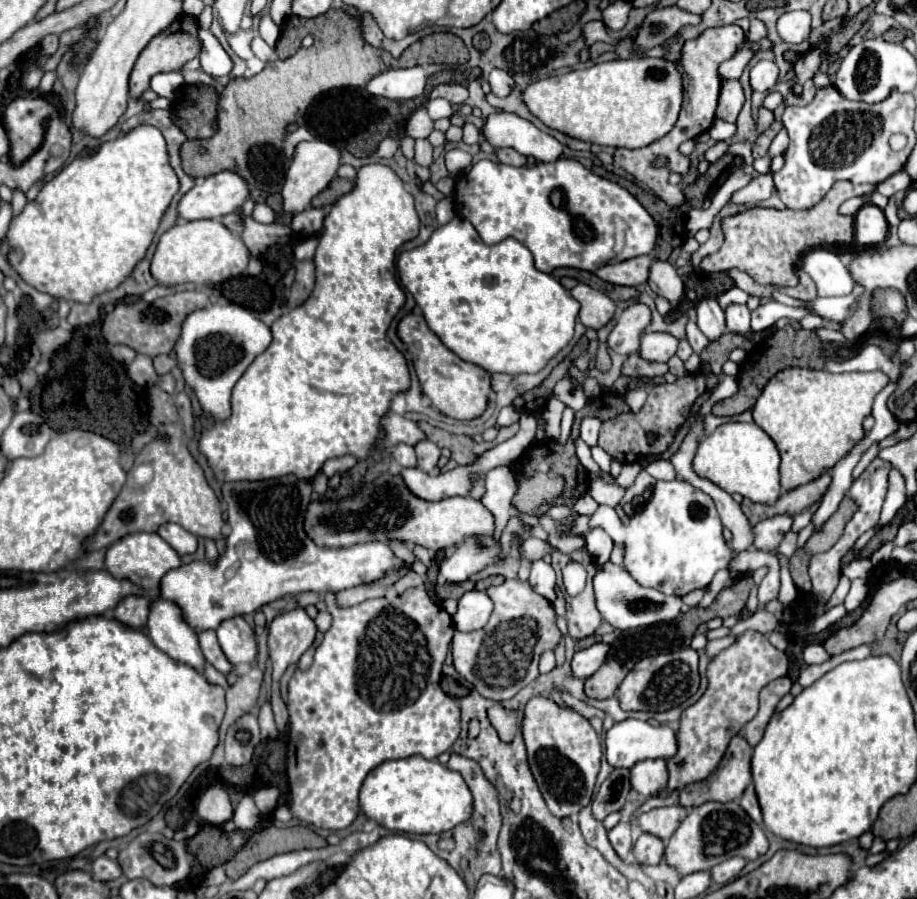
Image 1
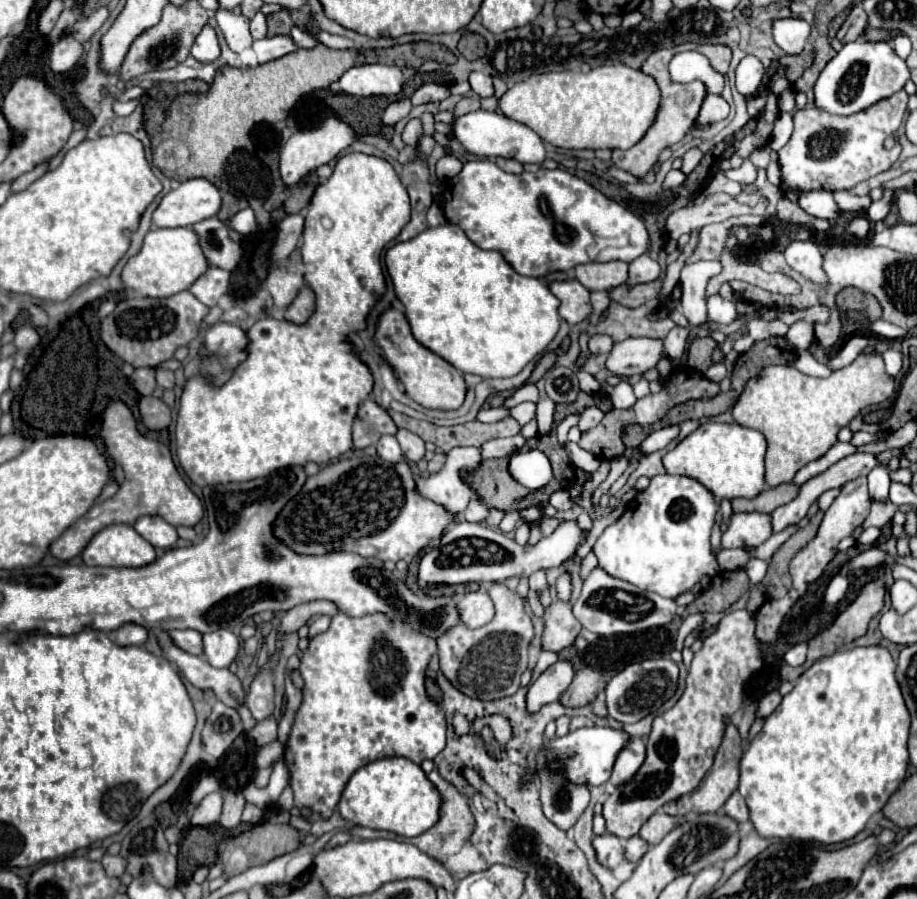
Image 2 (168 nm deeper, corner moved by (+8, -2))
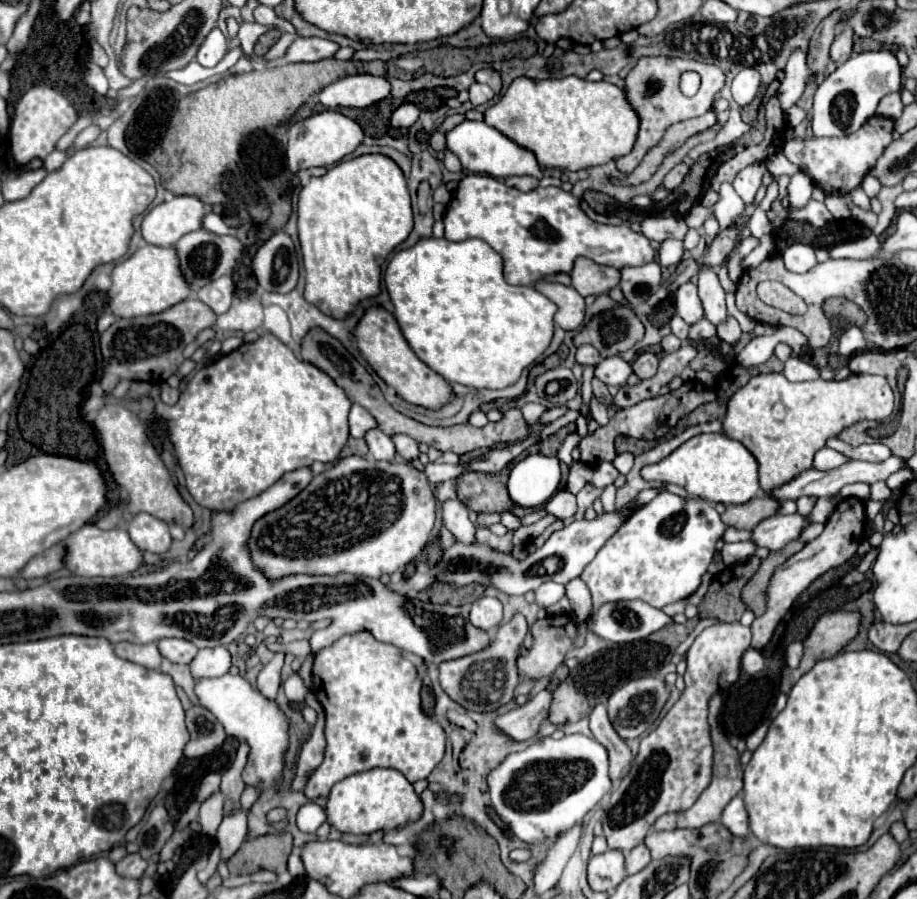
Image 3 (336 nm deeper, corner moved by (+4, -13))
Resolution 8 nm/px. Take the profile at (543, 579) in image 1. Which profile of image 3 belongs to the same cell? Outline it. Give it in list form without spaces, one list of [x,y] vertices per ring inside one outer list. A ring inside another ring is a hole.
[[[545,582],[535,590],[535,600],[539,606],[547,608],[551,604],[555,604],[559,598],[565,596],[565,586],[557,584],[557,582]]]

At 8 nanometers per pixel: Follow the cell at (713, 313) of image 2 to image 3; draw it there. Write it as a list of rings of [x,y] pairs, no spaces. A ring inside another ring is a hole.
[[[713,268],[699,270],[699,298],[705,308],[705,318],[713,324],[721,324],[729,318],[727,306],[725,306],[725,292],[717,280],[717,274]]]

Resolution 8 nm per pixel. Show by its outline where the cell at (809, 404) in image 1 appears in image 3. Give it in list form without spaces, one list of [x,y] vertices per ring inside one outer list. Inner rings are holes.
[[[759,374],[759,376],[753,376],[753,378],[747,382],[747,386],[739,388],[739,390],[731,396],[731,400],[729,400],[729,408],[727,408],[727,414],[725,414],[725,418],[723,418],[723,428],[725,428],[725,434],[727,434],[729,438],[739,440],[747,450],[753,452],[753,456],[755,456],[757,462],[759,462],[759,484],[761,484],[761,488],[763,488],[767,494],[771,494],[771,490],[775,490],[777,486],[783,486],[783,484],[791,482],[791,480],[793,480],[797,474],[801,474],[803,470],[813,468],[815,452],[821,450],[821,448],[825,446],[825,442],[827,442],[831,436],[837,436],[841,430],[849,428],[849,426],[853,426],[855,422],[861,422],[861,420],[869,420],[869,418],[871,418],[871,420],[883,420],[883,418],[887,418],[887,416],[893,412],[893,400],[895,400],[895,396],[893,396],[893,390],[891,390],[887,378],[885,378],[885,376],[875,376],[875,374],[851,374],[851,378],[841,380],[841,382],[835,382],[835,380],[789,382],[783,374]]]

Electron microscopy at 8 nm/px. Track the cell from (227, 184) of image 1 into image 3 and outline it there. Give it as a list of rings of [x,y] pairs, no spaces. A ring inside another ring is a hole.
[[[175,196],[155,206],[141,224],[141,234],[149,244],[173,246],[181,236],[201,230],[209,208],[195,196]]]

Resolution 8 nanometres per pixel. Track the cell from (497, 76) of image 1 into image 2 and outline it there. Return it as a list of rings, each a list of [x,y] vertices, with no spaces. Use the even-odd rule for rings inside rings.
[[[473,71],[469,75],[469,85],[479,97],[491,97],[493,95],[493,81],[491,81],[491,77],[487,73]]]

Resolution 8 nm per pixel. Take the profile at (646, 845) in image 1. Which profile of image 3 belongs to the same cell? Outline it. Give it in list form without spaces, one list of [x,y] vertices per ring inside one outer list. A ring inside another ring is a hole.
[[[639,844],[635,846],[627,856],[625,856],[625,868],[629,874],[635,874],[639,870],[643,870],[647,866],[647,862],[651,862],[651,856],[649,856],[649,850],[645,844]]]

